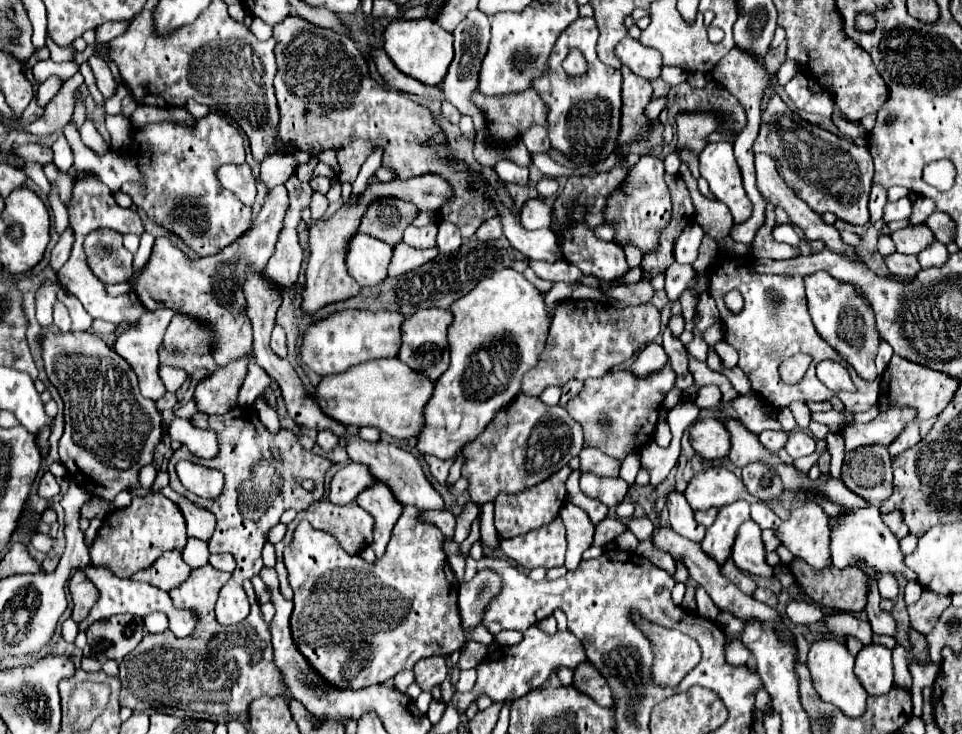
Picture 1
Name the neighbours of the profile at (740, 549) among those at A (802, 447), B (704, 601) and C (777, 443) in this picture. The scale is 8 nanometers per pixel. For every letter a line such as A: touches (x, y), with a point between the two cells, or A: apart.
A: apart
B: apart
C: apart

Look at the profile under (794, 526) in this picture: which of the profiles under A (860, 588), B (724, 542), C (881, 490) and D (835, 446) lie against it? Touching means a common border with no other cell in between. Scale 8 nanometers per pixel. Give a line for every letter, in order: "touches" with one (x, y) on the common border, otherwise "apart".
A: touches (811, 565)
B: apart
C: apart
D: apart

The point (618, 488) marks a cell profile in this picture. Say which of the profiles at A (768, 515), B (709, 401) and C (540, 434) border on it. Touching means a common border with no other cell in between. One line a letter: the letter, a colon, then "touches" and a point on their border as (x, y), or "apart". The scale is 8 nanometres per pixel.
A: apart
B: apart
C: apart

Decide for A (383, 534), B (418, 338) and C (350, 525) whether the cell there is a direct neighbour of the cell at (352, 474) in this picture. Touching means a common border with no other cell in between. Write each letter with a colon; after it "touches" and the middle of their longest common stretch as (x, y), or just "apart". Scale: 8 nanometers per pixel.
A: touches (364, 488)
B: apart
C: touches (337, 504)

